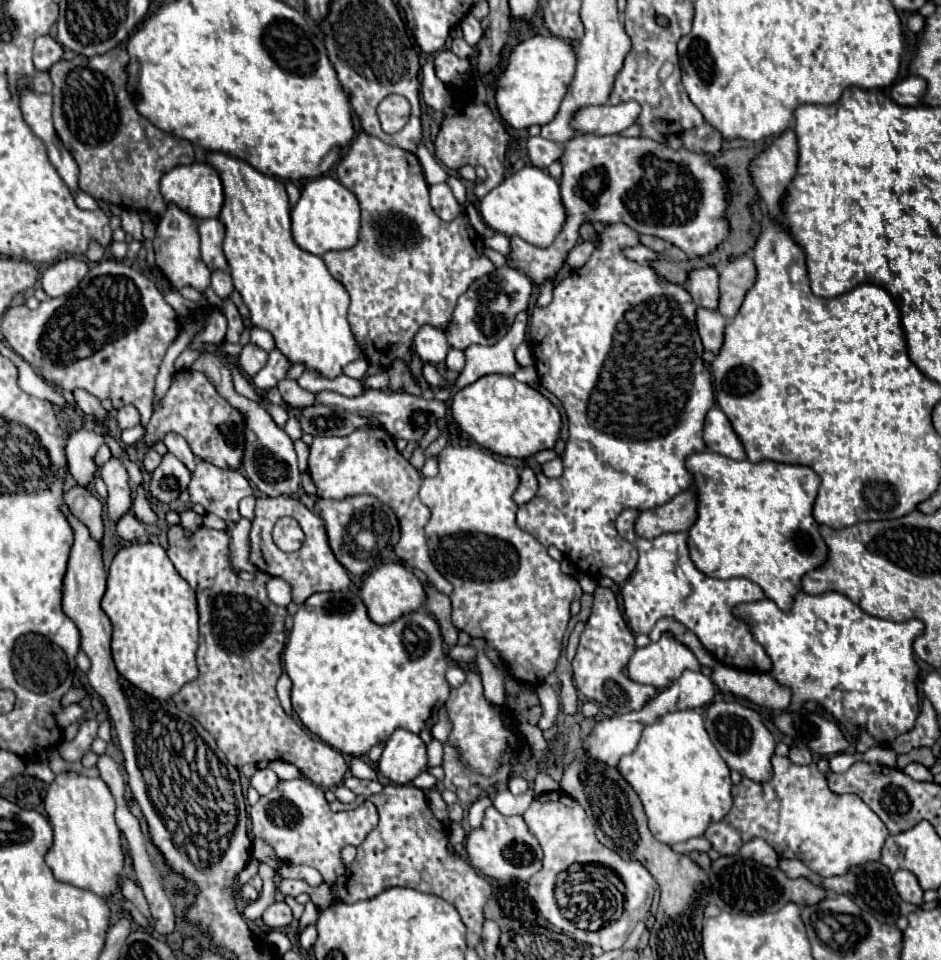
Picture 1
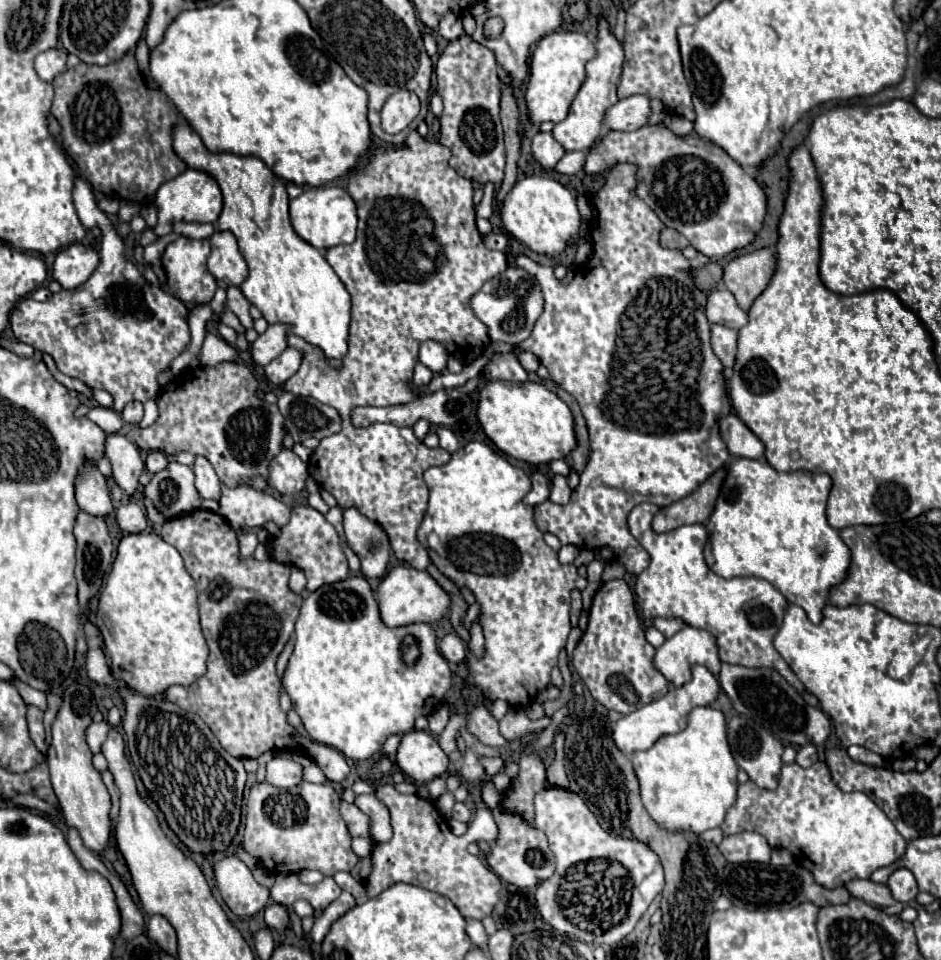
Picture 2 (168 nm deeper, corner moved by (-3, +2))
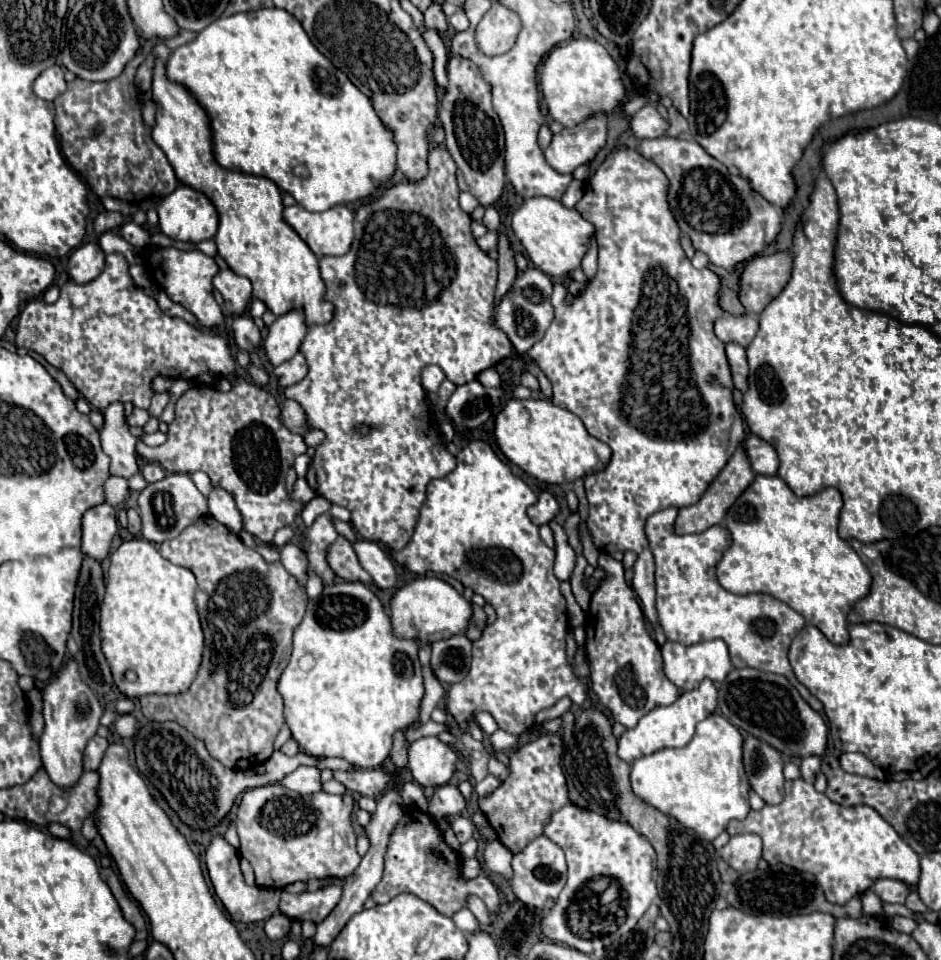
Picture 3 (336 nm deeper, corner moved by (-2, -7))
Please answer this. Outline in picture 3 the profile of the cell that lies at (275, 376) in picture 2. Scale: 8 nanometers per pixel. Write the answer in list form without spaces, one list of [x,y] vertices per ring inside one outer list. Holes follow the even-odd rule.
[[[297,352],[291,360],[279,364],[273,372],[275,372],[279,384],[283,388],[287,388],[287,386],[297,384],[299,380],[303,380],[307,376],[307,360],[305,360],[305,356],[301,352]]]

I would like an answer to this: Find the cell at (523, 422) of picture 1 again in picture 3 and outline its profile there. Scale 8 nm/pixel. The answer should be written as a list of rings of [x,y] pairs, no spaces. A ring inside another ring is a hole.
[[[533,398],[509,400],[495,418],[495,438],[497,438],[497,444],[503,450],[503,454],[513,464],[517,464],[523,472],[527,472],[529,476],[533,476],[545,484],[567,484],[577,478],[585,478],[589,474],[601,472],[611,460],[611,448],[607,444],[603,444],[601,440],[593,438],[585,430],[583,422],[573,412],[553,406],[547,400],[533,400]]]

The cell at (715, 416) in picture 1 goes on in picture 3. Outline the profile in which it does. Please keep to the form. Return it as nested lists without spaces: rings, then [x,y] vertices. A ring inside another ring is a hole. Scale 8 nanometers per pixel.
[[[749,432],[743,444],[745,444],[747,456],[751,460],[751,466],[753,466],[753,470],[757,474],[767,474],[767,476],[777,474],[779,456],[777,456],[775,448],[769,442],[765,442],[763,438],[759,438],[759,436]]]

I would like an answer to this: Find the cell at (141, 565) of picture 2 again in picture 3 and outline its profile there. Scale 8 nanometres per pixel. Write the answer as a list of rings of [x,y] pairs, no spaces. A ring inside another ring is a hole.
[[[127,540],[111,554],[111,566],[109,566],[109,572],[107,572],[107,584],[105,586],[107,586],[107,592],[105,592],[105,600],[103,600],[103,606],[101,606],[101,622],[99,622],[99,626],[101,626],[101,648],[103,648],[103,654],[107,658],[109,668],[113,672],[113,680],[115,680],[117,688],[129,698],[141,698],[141,696],[147,696],[147,694],[181,694],[181,692],[185,692],[191,686],[191,682],[195,680],[197,668],[201,664],[201,652],[203,652],[203,630],[201,630],[197,608],[195,608],[195,602],[193,602],[195,588],[197,588],[193,572],[165,560],[159,552],[159,546],[149,542],[149,540]]]

